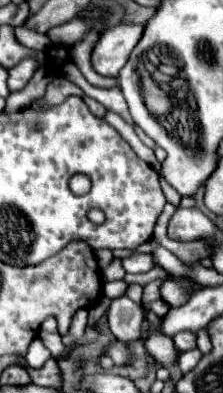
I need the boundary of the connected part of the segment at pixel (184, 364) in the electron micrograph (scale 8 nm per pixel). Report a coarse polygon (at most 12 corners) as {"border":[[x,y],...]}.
{"border":[[197,348],[181,353],[178,365],[183,374],[192,371],[201,358]]}

